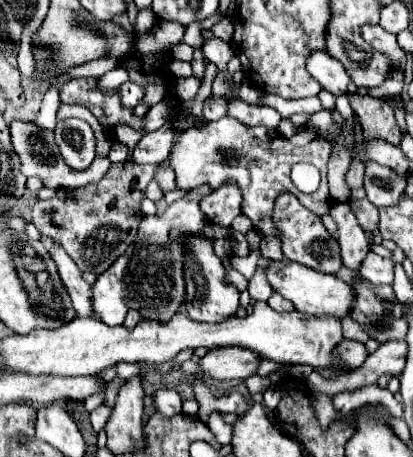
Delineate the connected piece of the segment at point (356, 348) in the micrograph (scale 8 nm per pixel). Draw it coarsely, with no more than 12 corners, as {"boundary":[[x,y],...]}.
{"boundary":[[344,339],[332,359],[348,365],[360,367],[368,349],[364,343]]}

